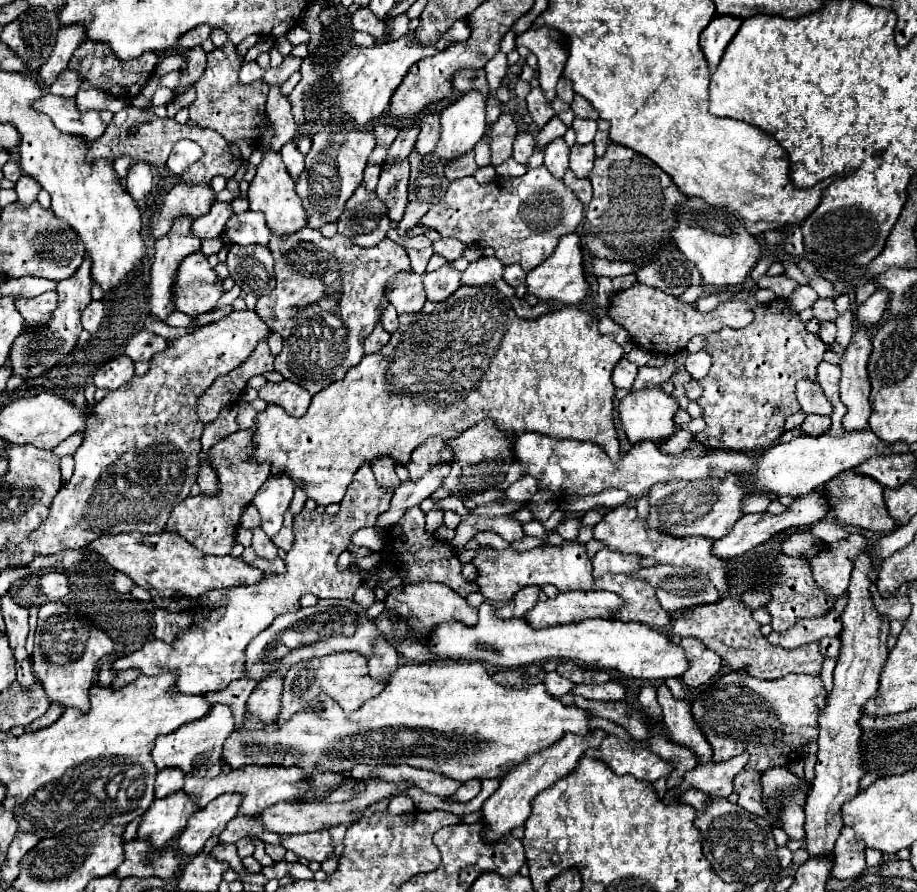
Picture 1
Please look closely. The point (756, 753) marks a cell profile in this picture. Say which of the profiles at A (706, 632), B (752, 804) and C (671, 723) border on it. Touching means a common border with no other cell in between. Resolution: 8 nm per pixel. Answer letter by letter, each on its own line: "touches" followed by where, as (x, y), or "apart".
A: touches (774, 679)
B: touches (753, 769)
C: touches (701, 732)

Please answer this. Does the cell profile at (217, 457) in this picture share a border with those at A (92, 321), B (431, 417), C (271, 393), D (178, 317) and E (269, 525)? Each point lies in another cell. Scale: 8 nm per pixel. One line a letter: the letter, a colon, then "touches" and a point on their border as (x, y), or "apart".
A: apart
B: touches (250, 453)
C: apart
D: apart
E: touches (259, 488)

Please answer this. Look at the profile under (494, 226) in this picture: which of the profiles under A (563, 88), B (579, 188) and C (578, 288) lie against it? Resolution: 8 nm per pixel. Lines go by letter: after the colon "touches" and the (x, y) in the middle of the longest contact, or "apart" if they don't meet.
A: apart
B: touches (573, 193)
C: touches (553, 250)

